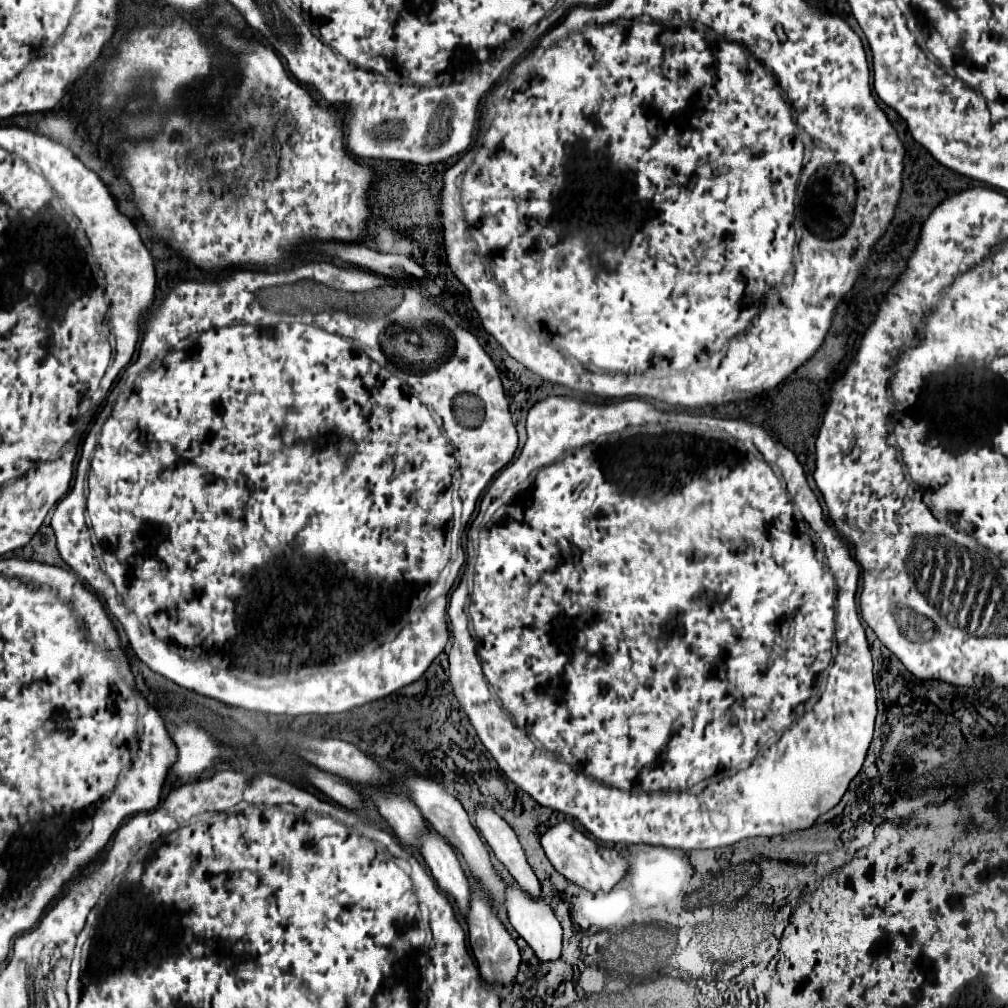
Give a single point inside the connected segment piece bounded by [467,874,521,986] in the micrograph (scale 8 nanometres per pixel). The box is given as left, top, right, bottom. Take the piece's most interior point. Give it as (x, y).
(497, 955)

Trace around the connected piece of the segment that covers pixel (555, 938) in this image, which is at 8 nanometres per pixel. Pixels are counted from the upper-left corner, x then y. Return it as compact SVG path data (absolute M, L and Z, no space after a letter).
M507 886L507 912L509 912L509 922L511 926L517 930L517 934L533 948L535 956L541 962L555 962L561 958L561 924L555 918L553 910L543 902L543 900L535 900L531 898L527 892L523 892L517 886Z

